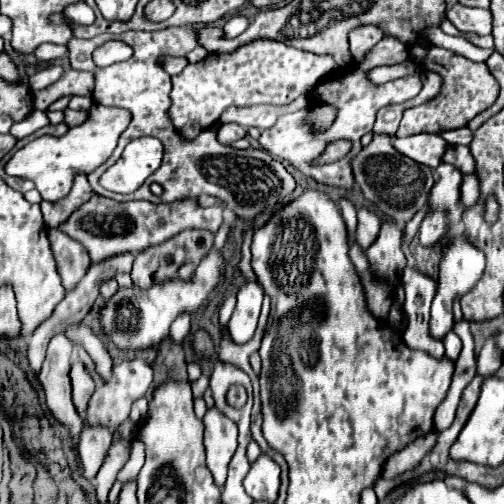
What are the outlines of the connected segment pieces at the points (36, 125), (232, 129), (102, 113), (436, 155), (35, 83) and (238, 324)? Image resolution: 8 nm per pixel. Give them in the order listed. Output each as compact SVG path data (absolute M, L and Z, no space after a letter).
M33 109L24 120L12 125L10 133L19 140L34 133L46 124L49 124L46 112Z
M224 124L224 126L218 128L218 140L224 146L232 146L232 142L236 142L236 140L240 140L244 136L246 136L246 130L242 126L238 126L238 124Z
M92 104L90 118L84 124L70 128L60 138L58 136L48 136L48 134L40 136L40 138L32 140L30 144L26 144L22 150L18 150L8 160L6 174L34 180L36 190L48 202L60 200L60 198L68 196L76 172L90 174L94 168L98 168L114 152L114 148L118 144L118 138L128 128L128 124L130 124L130 112L128 110Z
M414 134L408 138L396 138L392 140L392 146L400 150L400 154L430 168L436 168L442 162L442 156L448 148L440 134Z
M50 66L50 68L44 68L40 70L38 74L34 74L28 84L30 84L30 90L40 90L40 88L46 88L50 86L56 78L60 78L64 74L64 68L62 66Z
M246 282L238 292L236 310L228 322L230 336L236 344L246 344L256 330L264 288L258 282Z

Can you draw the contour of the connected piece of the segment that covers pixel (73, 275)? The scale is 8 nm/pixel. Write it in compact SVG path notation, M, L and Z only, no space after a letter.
M52 228L48 230L50 246L58 262L58 272L62 276L62 286L66 290L76 288L76 284L84 278L84 272L88 270L90 256L88 250L84 250L76 240L70 236L64 236L60 230Z

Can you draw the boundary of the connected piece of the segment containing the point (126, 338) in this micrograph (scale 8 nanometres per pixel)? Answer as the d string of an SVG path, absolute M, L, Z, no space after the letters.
M222 224L218 228L218 232L214 234L212 250L208 252L208 256L204 256L204 260L200 262L200 266L192 274L194 278L166 280L166 282L156 284L148 290L142 290L136 286L120 288L112 298L108 298L104 308L100 310L100 324L102 324L102 332L114 342L114 346L120 348L122 352L128 352L128 350L138 352L138 350L156 348L162 340L168 338L170 324L174 322L176 316L194 314L198 308L202 308L204 302L210 298L210 294L214 292L214 288L222 280L224 258L220 254L220 248L224 246L226 236L228 236L228 224Z

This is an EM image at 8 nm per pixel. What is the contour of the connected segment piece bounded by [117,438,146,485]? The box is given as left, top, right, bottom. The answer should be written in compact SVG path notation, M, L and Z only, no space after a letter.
M136 438L132 442L132 452L130 452L130 460L126 462L124 467L120 470L117 475L117 480L123 485L128 482L128 480L137 480L140 469L144 464L144 442L140 438Z

